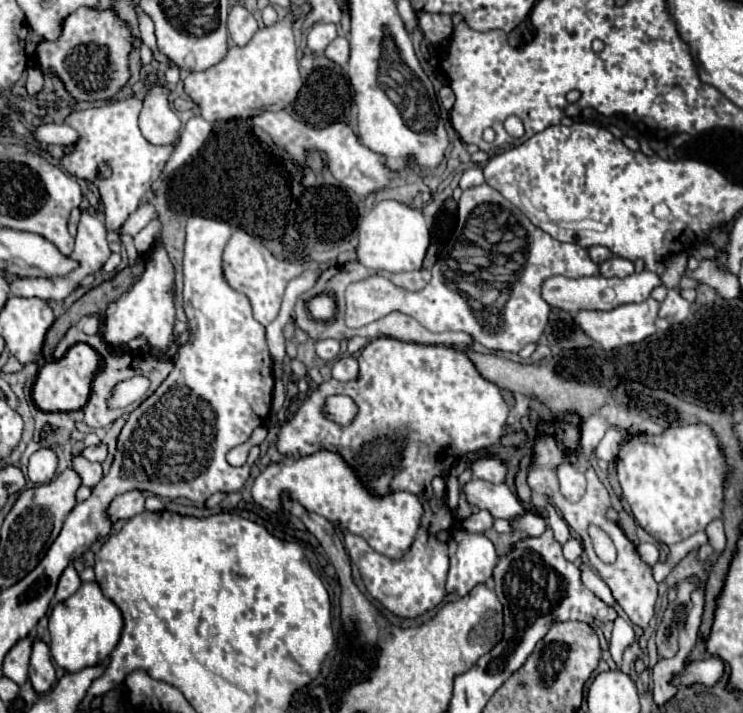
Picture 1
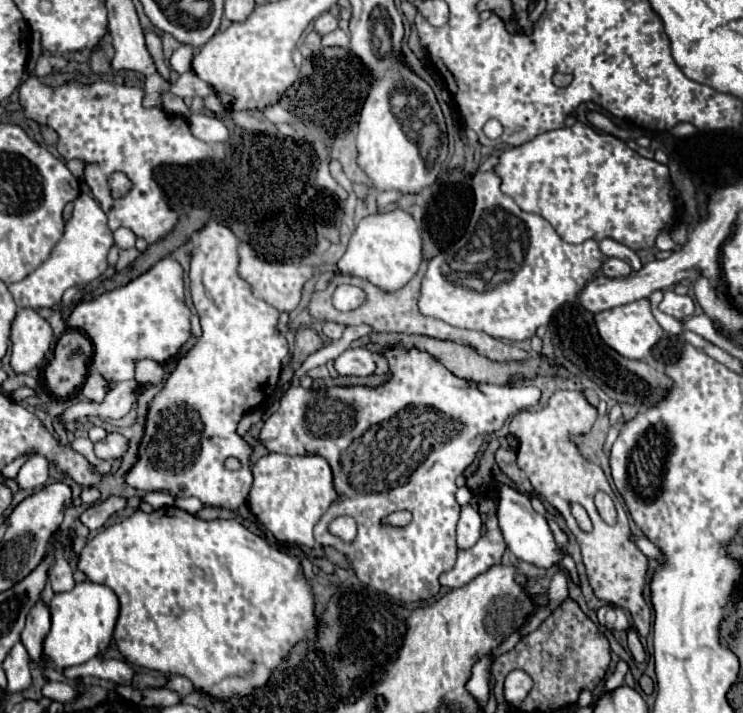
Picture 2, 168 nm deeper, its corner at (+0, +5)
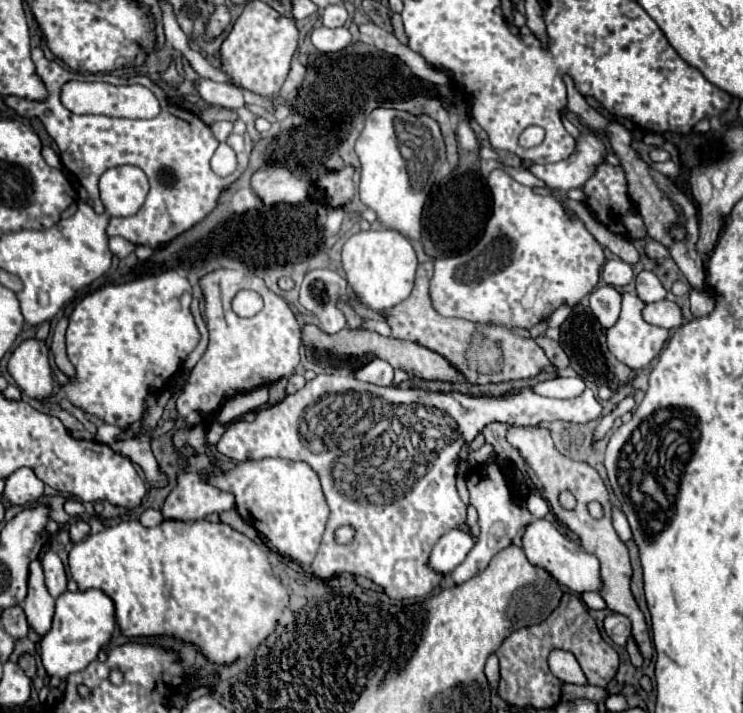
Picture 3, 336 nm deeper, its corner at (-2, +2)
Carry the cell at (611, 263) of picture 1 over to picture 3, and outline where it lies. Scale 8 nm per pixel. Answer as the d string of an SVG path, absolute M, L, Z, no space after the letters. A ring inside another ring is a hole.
M617 258L617 260L609 260L609 262L605 262L605 266L603 266L601 278L603 278L607 284L615 286L615 288L623 288L623 286L627 286L627 284L633 280L631 264L627 264L627 262L619 260L619 258Z

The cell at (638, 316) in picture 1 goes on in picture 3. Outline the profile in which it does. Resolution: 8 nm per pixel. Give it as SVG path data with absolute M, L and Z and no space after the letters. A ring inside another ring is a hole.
M623 294L623 312L619 314L619 320L611 328L607 328L607 346L609 346L611 354L633 370L649 366L649 362L661 354L661 350L669 338L669 330L653 326L643 320L643 316L641 316L643 308L645 308L645 304L635 294Z

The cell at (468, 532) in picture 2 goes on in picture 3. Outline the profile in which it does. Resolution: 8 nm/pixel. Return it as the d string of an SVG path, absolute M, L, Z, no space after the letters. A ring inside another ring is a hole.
M451 530L447 532L431 552L431 568L437 572L449 574L453 572L475 546L475 538L467 530Z

